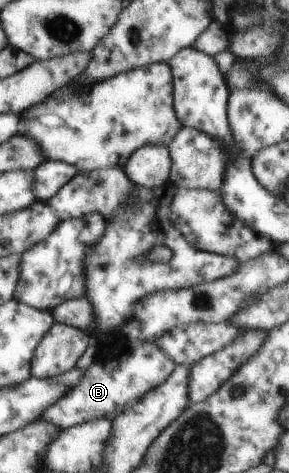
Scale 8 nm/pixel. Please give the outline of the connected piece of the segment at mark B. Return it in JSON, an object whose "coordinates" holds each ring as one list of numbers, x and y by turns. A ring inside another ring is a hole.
{"coordinates":[[135,342,133,350,128,350,122,358,115,361,96,362,85,370,85,376,77,380,53,406,47,406,37,420,51,422,51,426,70,428,95,418,113,421,125,408,141,398,145,392,164,384,173,374,177,364,169,359,165,350,154,343]]}

